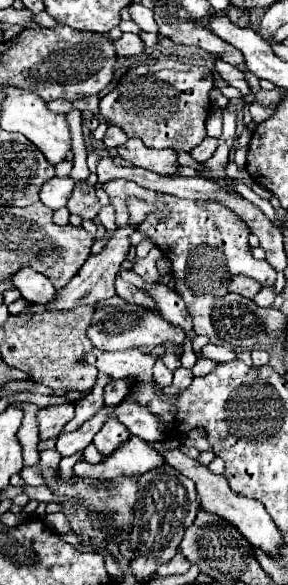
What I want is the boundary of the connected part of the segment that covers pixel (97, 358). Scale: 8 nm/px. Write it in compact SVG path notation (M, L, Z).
M93 348L91 352L85 354L85 358L97 370L109 374L113 380L147 378L147 382L153 380L153 364L157 362L153 354L143 354L137 348L123 350L123 352L103 352L103 350Z

